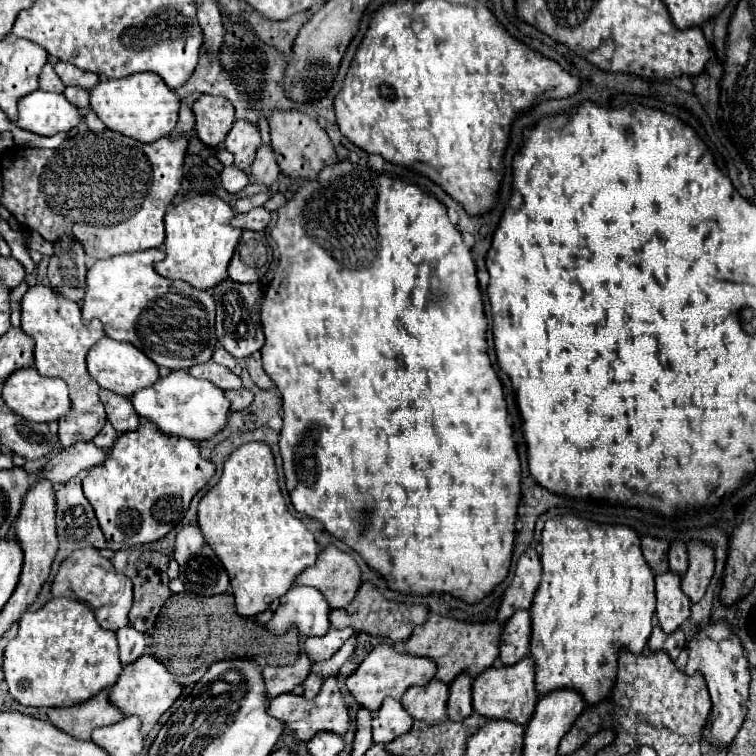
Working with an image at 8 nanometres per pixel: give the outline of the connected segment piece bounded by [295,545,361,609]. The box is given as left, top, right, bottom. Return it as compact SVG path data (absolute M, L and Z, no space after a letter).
M329 545L319 553L317 563L307 567L295 583L319 589L331 609L341 609L351 605L361 585L361 569L349 553Z

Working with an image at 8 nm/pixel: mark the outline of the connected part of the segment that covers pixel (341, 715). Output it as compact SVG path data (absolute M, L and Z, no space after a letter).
M331 675L325 679L321 691L317 697L313 699L307 699L305 695L295 695L295 693L283 693L275 699L269 701L269 707L267 711L281 719L283 723L289 725L289 729L295 733L295 737L299 741L309 741L315 733L319 731L333 731L333 733L345 733L351 725L351 719L349 719L349 707L343 699L343 693L339 691L339 685L337 685L337 677Z

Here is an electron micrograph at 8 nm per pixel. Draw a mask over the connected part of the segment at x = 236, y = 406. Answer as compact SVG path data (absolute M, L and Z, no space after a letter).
M241 387L239 391L225 391L225 397L231 401L231 413L245 409L253 401L253 393L247 391L245 387Z

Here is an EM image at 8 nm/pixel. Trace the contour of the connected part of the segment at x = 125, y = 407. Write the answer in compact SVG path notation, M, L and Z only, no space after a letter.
M101 389L99 391L101 403L105 405L105 413L107 419L111 421L111 425L119 431L119 433L127 433L127 431L135 431L139 427L139 415L135 413L129 397L117 395L109 389Z

